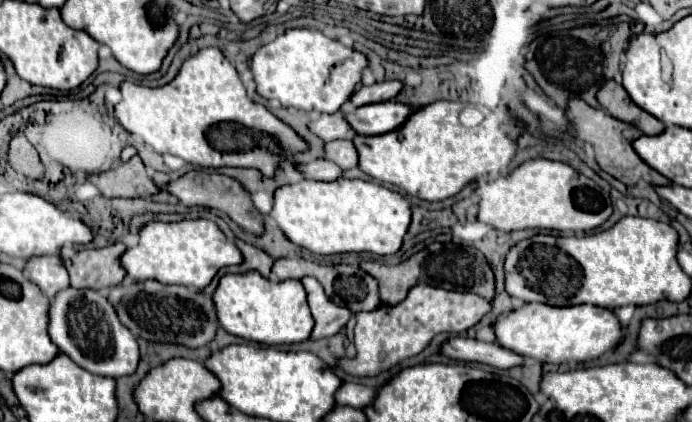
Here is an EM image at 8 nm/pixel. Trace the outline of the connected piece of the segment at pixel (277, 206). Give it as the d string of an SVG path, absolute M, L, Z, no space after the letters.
M336 178L332 182L300 180L298 184L280 186L274 192L274 206L268 214L284 232L284 236L314 254L342 254L342 252L374 252L374 254L394 254L402 246L402 238L410 224L410 204L396 192L364 180Z

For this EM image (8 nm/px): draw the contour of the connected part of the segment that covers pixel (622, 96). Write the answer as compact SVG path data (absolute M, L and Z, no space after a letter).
M608 80L600 86L598 94L596 94L596 100L600 102L600 106L614 118L622 120L622 122L628 122L628 124L634 124L640 132L648 134L648 136L654 136L654 134L660 134L664 130L664 124L660 120L656 120L652 114L644 112L642 108L638 108L628 92L622 88L622 84L614 82L614 80Z

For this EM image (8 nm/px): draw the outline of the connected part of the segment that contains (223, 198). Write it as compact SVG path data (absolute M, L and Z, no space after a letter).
M186 172L178 180L172 180L164 186L166 192L174 194L184 206L206 206L206 208L218 208L224 210L230 220L234 220L240 228L252 232L252 234L262 234L262 214L254 208L250 194L240 188L240 184L228 176L222 174L206 174L206 172Z

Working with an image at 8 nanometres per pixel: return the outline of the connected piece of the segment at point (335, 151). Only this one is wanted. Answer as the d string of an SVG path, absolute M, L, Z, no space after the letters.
M334 140L324 144L324 158L338 164L342 170L356 168L356 148L352 140Z

